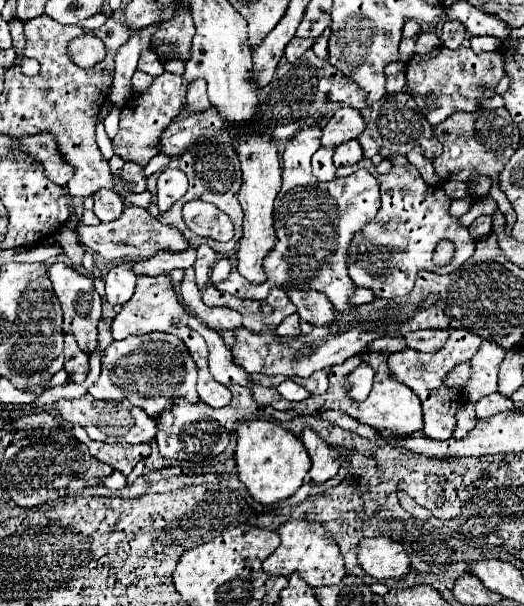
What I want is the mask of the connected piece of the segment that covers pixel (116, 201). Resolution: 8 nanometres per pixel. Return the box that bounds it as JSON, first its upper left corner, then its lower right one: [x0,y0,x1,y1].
[94,189,124,223]

